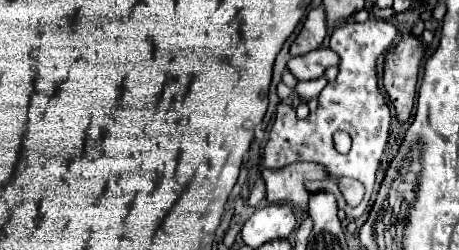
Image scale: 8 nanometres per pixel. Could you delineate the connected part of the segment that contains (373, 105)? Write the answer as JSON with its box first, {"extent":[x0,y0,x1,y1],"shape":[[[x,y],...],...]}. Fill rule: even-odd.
{"extent":[262,17,398,219],"shape":[[[370,17],[366,23],[356,23],[348,21],[340,25],[332,35],[330,35],[330,49],[340,55],[340,73],[334,83],[328,83],[318,99],[318,109],[314,115],[308,115],[306,119],[296,119],[296,111],[290,105],[280,103],[276,109],[276,121],[270,131],[270,139],[264,147],[264,159],[262,159],[262,169],[282,169],[292,163],[302,163],[302,161],[312,161],[326,165],[328,179],[332,193],[338,199],[338,207],[346,211],[350,219],[356,219],[364,213],[370,193],[374,187],[376,179],[376,169],[380,163],[380,157],[384,153],[390,125],[392,125],[392,113],[390,107],[378,89],[378,75],[376,75],[376,61],[380,55],[384,55],[398,31],[390,21]],[[336,131],[348,131],[352,137],[352,149],[346,155],[340,155],[334,145],[332,145],[332,135]],[[342,177],[354,177],[366,187],[366,197],[358,207],[348,207],[338,188],[338,181]]]}

